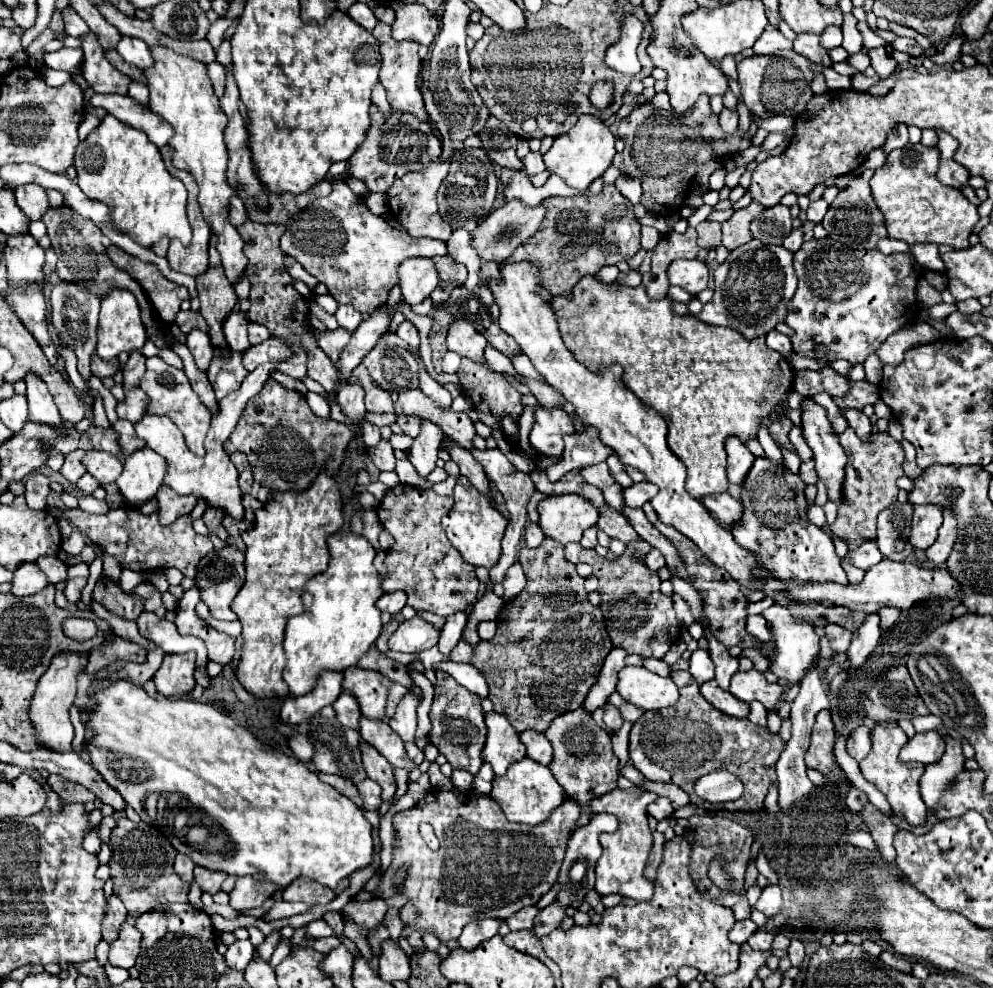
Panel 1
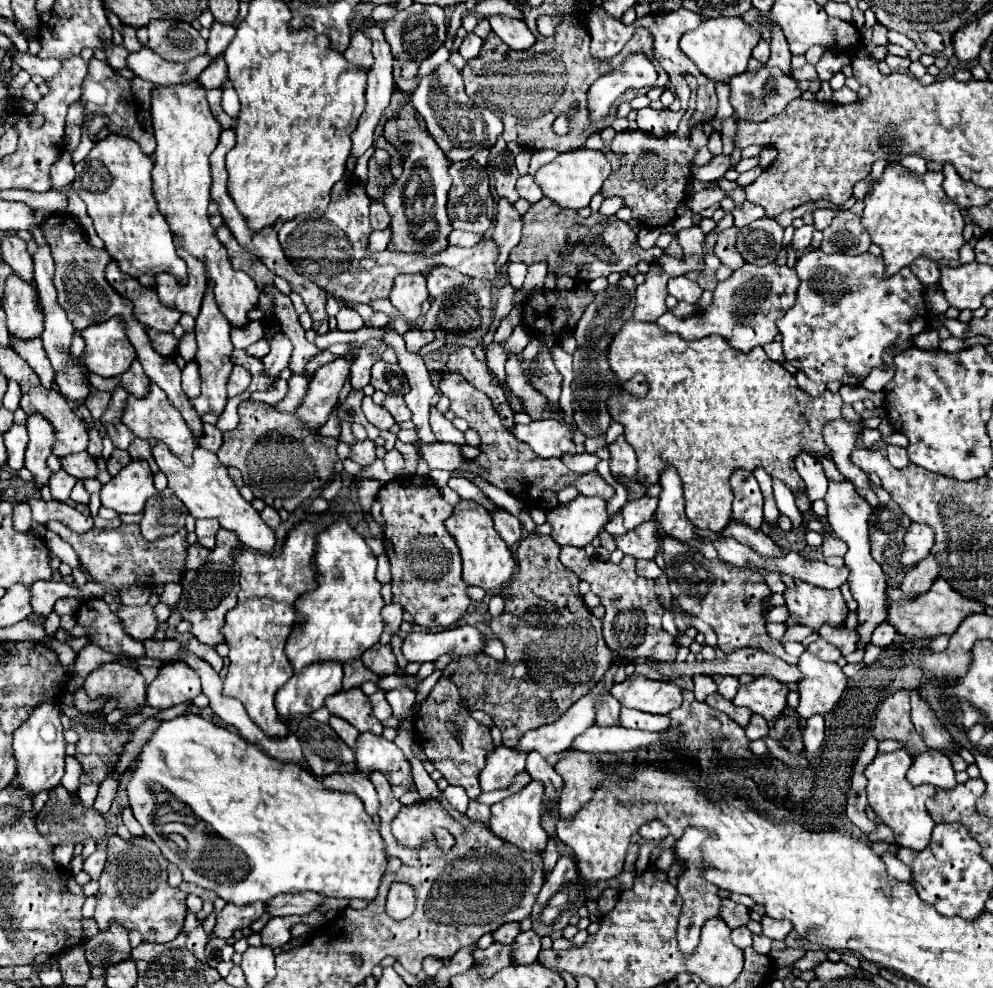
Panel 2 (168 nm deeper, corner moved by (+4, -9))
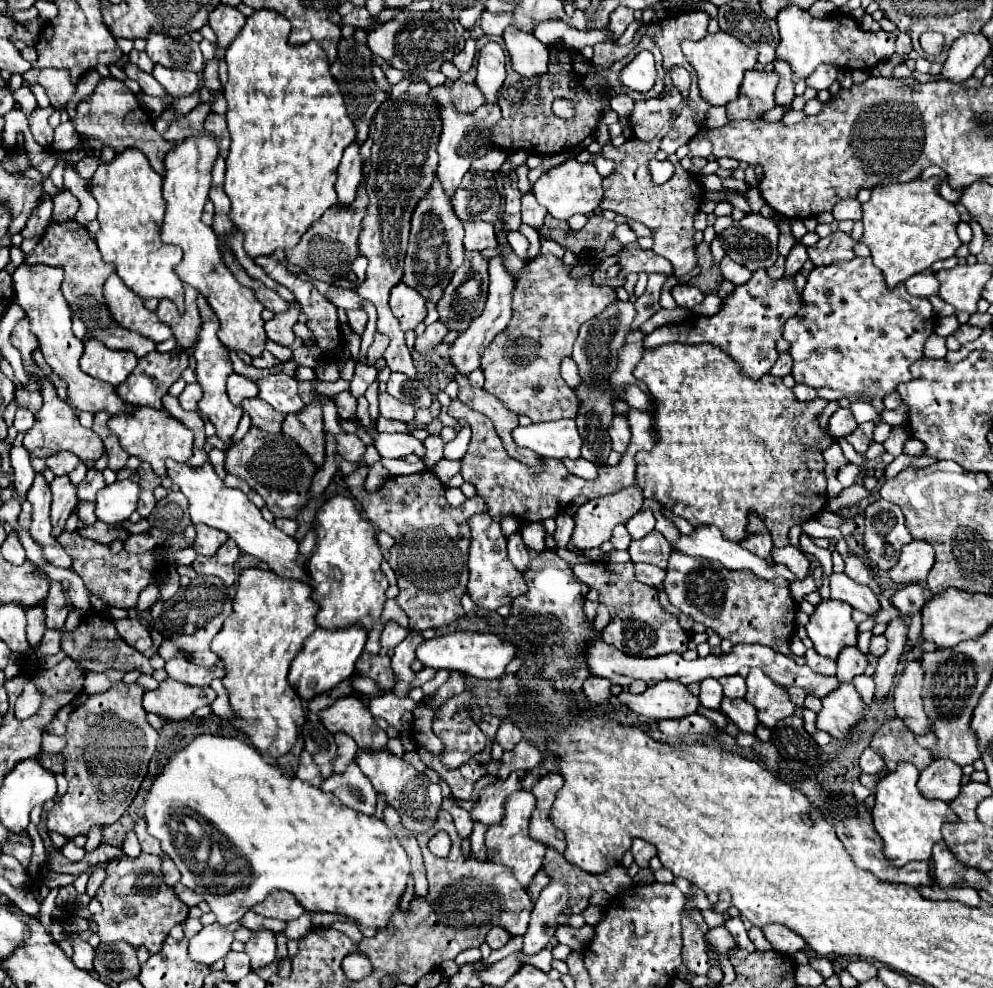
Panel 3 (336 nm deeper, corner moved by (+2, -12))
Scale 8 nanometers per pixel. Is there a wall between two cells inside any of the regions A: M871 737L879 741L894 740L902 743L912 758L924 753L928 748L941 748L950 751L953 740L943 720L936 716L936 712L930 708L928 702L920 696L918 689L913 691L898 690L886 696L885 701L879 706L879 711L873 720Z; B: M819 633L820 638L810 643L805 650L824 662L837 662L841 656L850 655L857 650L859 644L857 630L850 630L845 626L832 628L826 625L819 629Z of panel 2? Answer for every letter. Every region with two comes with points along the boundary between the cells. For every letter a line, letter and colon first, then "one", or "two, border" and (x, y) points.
A: two, border (909, 692), (910, 720), (915, 731), (929, 747)
B: two, border (820, 636), (830, 642), (841, 655)

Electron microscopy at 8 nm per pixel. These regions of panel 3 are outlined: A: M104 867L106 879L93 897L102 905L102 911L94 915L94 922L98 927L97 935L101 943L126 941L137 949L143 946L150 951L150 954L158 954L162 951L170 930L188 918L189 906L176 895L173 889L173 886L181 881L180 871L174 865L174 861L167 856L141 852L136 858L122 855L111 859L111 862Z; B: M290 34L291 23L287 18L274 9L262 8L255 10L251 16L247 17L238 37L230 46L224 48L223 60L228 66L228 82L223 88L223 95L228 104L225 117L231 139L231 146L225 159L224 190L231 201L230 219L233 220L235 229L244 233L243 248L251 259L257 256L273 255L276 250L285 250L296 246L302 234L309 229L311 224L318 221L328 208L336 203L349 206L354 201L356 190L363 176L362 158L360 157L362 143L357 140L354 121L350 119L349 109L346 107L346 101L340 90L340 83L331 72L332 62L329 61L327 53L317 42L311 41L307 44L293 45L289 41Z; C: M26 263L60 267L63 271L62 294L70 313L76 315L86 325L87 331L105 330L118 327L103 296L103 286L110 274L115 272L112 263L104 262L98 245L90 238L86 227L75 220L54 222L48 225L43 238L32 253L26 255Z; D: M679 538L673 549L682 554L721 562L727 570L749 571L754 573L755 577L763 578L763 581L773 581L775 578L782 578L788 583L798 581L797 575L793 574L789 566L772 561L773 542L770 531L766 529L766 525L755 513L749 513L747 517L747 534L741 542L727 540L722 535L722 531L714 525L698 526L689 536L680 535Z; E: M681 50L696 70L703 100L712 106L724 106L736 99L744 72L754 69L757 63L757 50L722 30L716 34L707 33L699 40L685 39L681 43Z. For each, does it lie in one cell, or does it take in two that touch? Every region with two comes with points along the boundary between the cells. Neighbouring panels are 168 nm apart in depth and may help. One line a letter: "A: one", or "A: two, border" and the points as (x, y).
A: two, border (163, 856), (160, 865), (163, 880), (172, 887)
B: two, border (356, 140), (353, 140), (345, 148), (337, 165), (337, 177), (334, 185), (337, 202)
C: one
D: two, border (738, 543), (760, 557), (767, 558), (773, 562)
E: one

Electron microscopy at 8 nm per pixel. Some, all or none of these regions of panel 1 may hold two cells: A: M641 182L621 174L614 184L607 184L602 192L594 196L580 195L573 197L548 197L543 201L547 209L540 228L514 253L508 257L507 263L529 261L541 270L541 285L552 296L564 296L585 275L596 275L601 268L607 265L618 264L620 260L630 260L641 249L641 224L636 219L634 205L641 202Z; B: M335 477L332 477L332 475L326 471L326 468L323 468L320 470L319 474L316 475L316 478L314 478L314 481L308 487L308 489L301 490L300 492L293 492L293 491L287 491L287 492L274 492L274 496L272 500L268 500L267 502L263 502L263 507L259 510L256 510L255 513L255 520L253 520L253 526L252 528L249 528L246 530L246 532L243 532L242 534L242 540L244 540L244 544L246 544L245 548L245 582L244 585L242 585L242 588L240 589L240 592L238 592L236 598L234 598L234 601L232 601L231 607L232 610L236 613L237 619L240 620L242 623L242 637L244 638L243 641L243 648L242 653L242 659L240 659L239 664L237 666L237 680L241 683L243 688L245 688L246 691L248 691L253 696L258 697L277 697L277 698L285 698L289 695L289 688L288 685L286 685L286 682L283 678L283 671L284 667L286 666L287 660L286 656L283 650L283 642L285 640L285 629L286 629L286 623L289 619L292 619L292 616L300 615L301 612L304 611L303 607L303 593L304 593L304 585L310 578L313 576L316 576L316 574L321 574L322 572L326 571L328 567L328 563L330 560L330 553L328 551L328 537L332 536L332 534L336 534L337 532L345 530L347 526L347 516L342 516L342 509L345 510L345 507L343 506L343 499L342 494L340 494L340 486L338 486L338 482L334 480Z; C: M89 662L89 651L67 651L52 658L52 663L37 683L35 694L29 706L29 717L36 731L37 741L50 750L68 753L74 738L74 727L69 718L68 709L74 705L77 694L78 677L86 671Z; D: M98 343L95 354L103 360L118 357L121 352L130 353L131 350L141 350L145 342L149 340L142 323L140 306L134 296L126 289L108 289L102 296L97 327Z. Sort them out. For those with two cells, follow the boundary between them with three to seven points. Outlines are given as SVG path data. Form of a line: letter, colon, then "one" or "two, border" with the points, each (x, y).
A: two, border (614, 183), (615, 187), (633, 205)
B: one
C: one
D: one

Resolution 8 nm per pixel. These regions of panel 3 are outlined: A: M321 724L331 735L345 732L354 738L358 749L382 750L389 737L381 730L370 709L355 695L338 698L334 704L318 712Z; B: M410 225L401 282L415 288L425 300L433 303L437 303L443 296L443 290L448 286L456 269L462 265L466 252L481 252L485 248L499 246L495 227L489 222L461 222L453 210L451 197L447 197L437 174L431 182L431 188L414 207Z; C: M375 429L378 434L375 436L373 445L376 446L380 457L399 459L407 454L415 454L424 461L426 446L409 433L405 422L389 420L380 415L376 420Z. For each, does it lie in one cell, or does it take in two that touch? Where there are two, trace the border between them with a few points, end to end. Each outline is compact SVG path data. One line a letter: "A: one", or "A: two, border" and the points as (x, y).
A: one
B: two, border (463, 223), (464, 234), (462, 244), (466, 251)
C: two, border (378, 433), (393, 432), (408, 433)

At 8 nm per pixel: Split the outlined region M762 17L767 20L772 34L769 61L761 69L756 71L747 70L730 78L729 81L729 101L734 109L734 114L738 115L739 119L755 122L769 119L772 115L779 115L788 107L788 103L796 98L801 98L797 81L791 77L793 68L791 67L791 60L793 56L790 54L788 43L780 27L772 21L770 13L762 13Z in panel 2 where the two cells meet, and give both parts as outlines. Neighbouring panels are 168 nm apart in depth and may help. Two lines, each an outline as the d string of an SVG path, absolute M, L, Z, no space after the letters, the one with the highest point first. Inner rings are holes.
M769 12L762 13L762 17L767 20L768 26L771 28L771 55L769 61L765 63L770 68L777 68L788 76L792 76L791 60L793 56L790 54L788 43L778 27L777 23L772 21Z
M765 64L756 71L747 70L730 78L729 87L729 101L734 109L734 114L738 115L739 119L746 121L761 122L771 118L772 115L779 115L788 107L788 103L796 98L801 98L796 80L783 71L770 68Z

